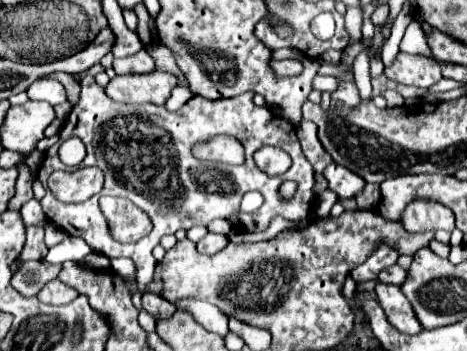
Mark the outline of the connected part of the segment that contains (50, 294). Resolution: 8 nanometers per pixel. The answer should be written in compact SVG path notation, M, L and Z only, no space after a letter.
M54 280L54 282L48 282L40 292L38 292L38 300L44 302L44 304L68 304L72 302L74 298L78 296L78 292L70 286L66 286L64 282L60 280Z

